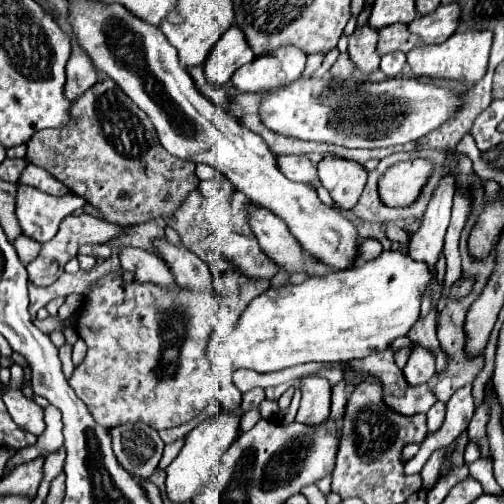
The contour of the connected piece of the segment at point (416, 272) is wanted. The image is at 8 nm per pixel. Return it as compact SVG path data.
M382 251L376 259L366 261L364 265L356 263L350 269L334 271L324 277L308 277L306 281L298 285L280 285L280 287L268 287L260 297L256 297L248 309L242 313L232 349L232 369L254 369L258 373L272 373L286 367L294 367L308 361L348 361L348 359L362 359L378 351L390 349L392 341L398 337L406 337L408 331L416 325L420 319L420 305L424 295L430 293L430 305L434 311L438 311L438 303L460 303L468 297L468 293L474 287L476 277L474 275L460 275L460 279L450 287L446 295L444 293L444 281L438 279L436 271L428 267L428 263L414 261L408 253L402 251Z

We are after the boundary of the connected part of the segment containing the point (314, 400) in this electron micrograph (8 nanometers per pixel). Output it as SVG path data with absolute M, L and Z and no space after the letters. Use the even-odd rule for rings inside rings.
M308 375L300 381L302 401L296 413L296 421L304 421L308 425L316 425L316 421L324 421L330 415L330 383L324 377Z

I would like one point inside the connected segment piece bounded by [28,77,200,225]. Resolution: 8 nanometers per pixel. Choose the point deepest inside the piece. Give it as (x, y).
(113, 159)

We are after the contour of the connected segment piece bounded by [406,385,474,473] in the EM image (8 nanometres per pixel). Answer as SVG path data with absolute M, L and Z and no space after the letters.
M466 385L450 397L444 425L434 435L426 435L426 439L420 443L420 451L416 453L416 457L412 457L406 463L406 473L420 473L420 469L424 467L424 463L428 461L432 451L436 451L440 447L448 447L468 427L472 415L474 415L472 385Z

